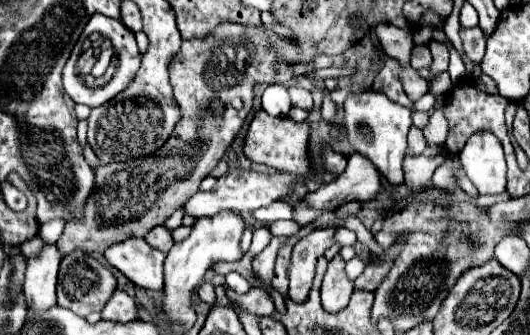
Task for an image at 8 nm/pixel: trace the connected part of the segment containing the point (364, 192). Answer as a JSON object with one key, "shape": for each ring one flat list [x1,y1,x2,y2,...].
{"shape":[[350,153,348,155,348,167,346,167,346,171,338,179,330,181,328,185,320,187,314,193,308,193,304,197,306,203,296,205,294,221,298,221,300,225,308,225,310,221,314,221,326,209,338,209,340,205,344,205,348,201,372,201,372,199,376,199,384,191,384,187,386,187,386,181,380,175,380,171,376,169,376,165,370,159,360,157,360,153]]}

